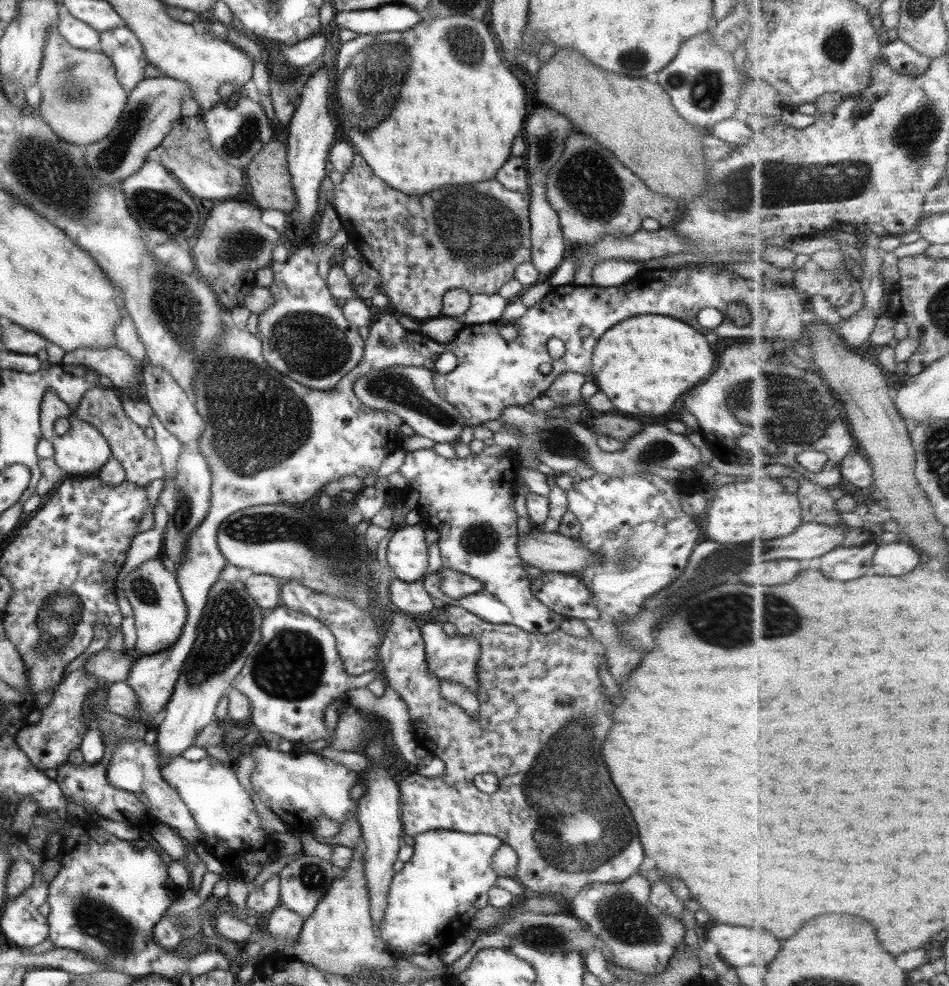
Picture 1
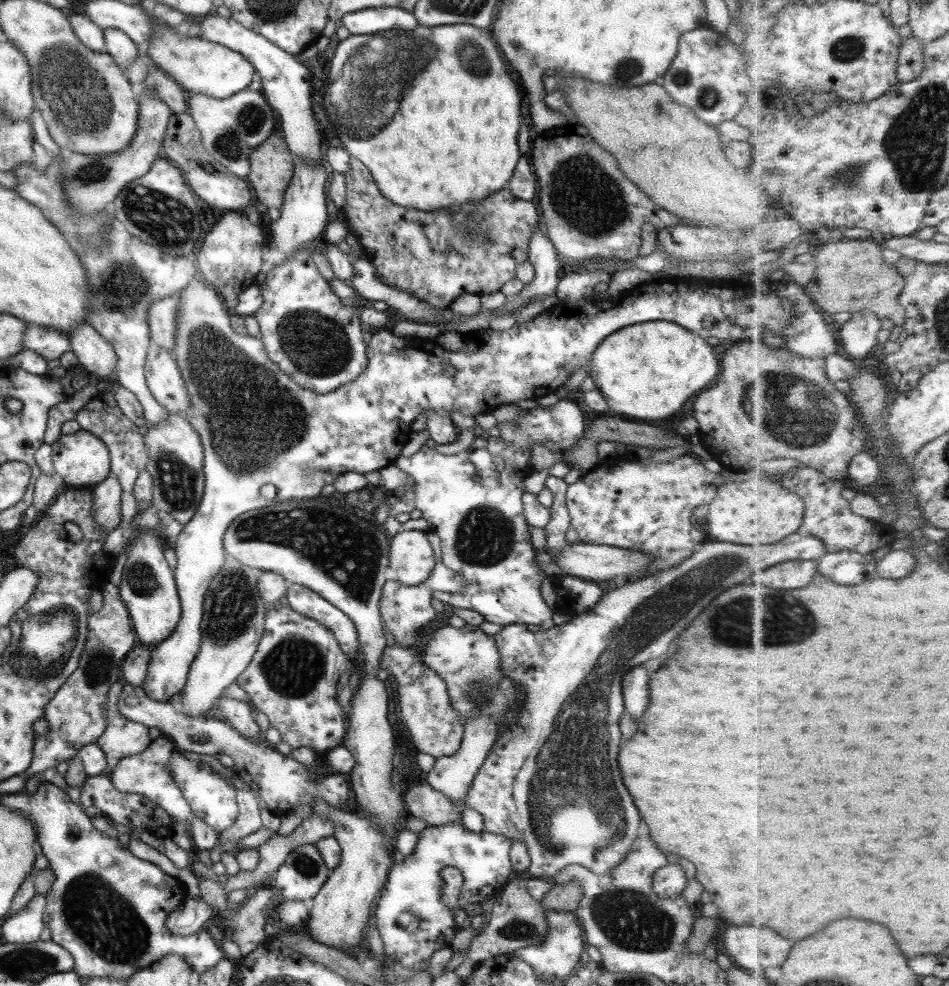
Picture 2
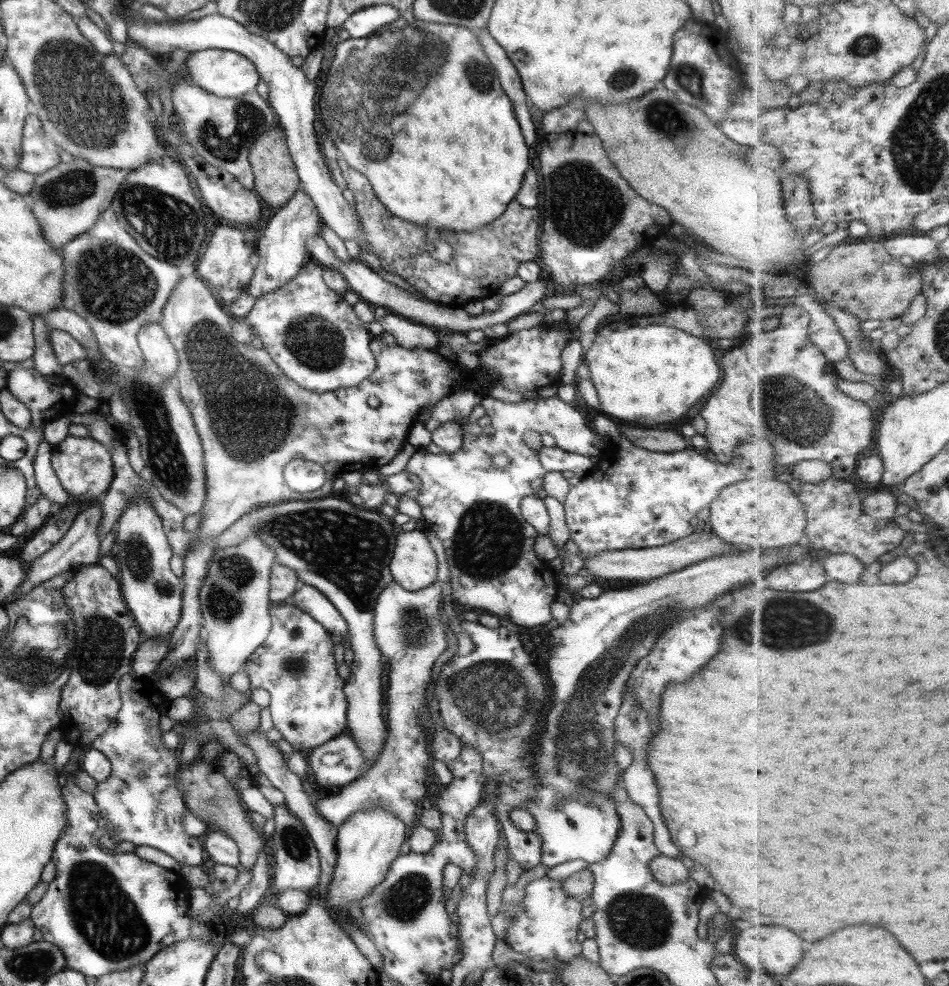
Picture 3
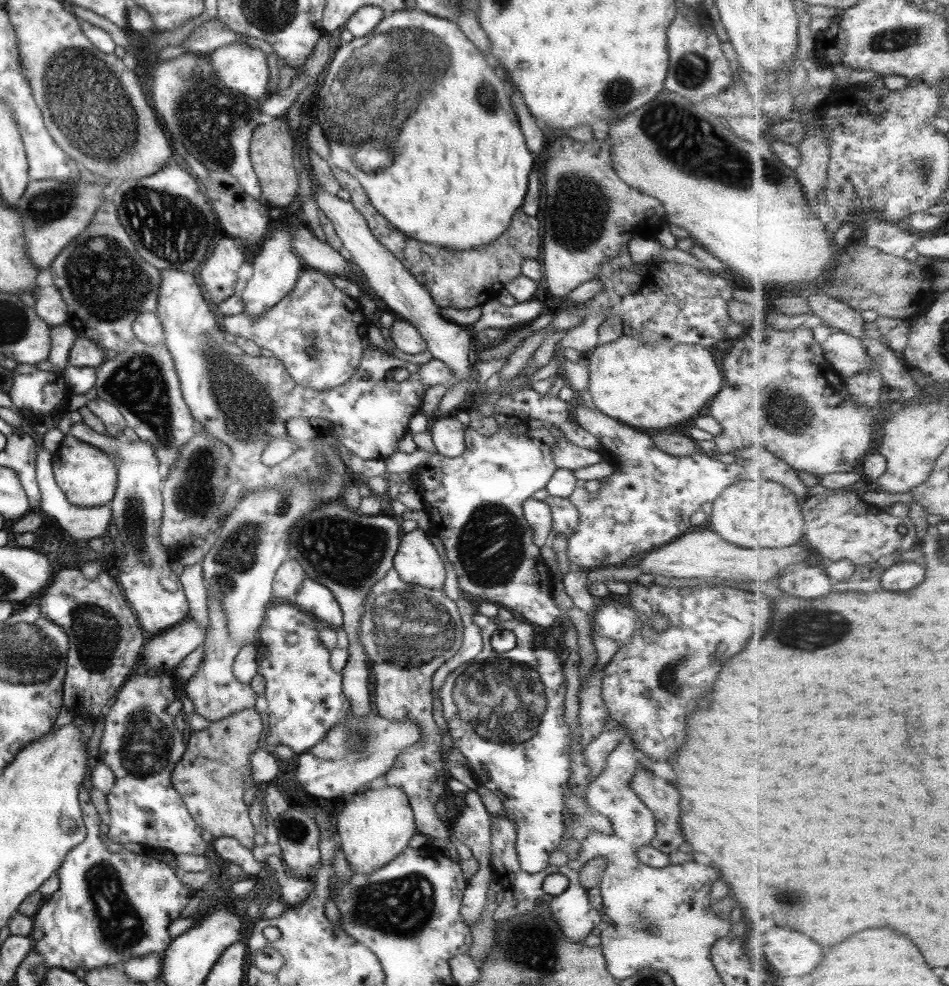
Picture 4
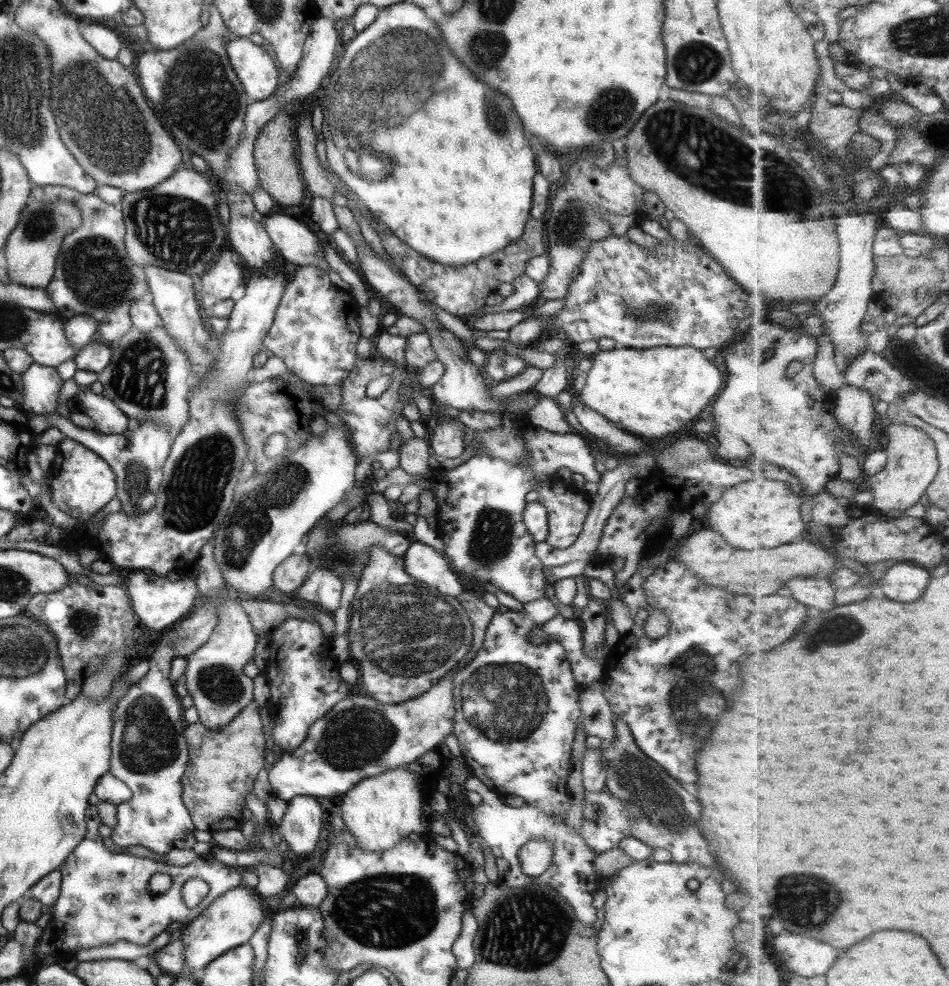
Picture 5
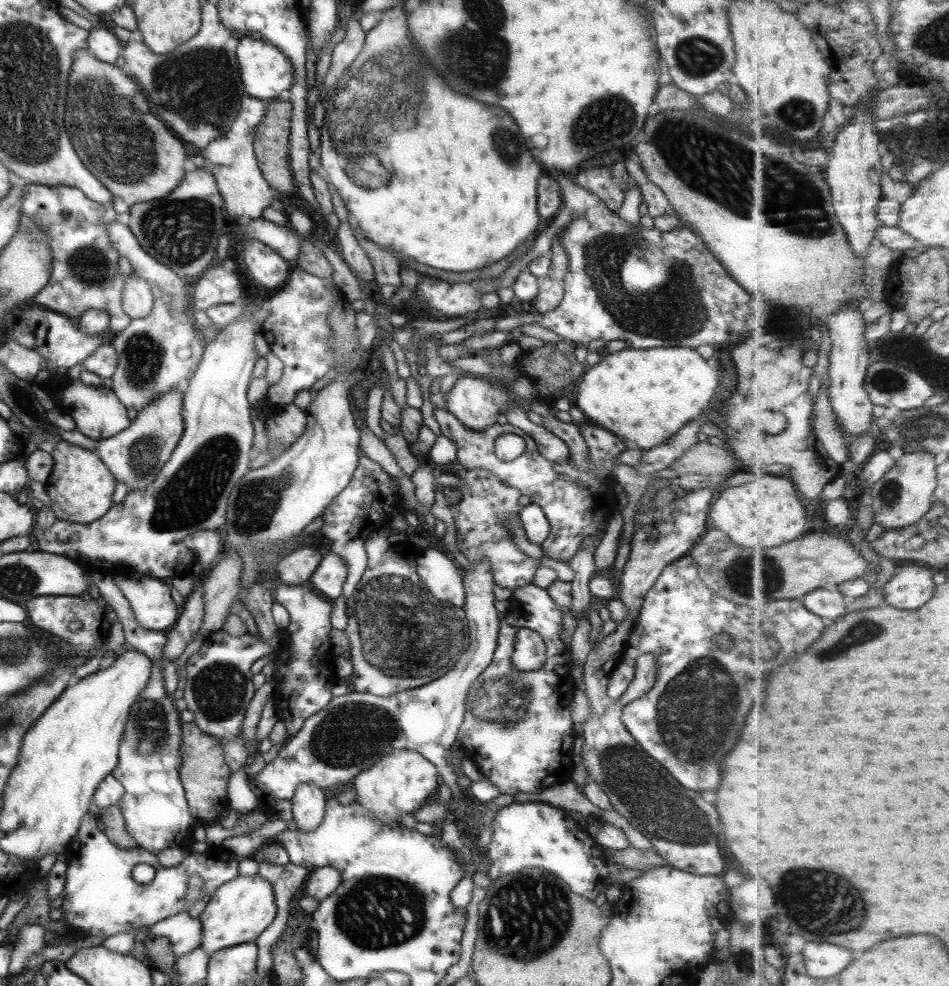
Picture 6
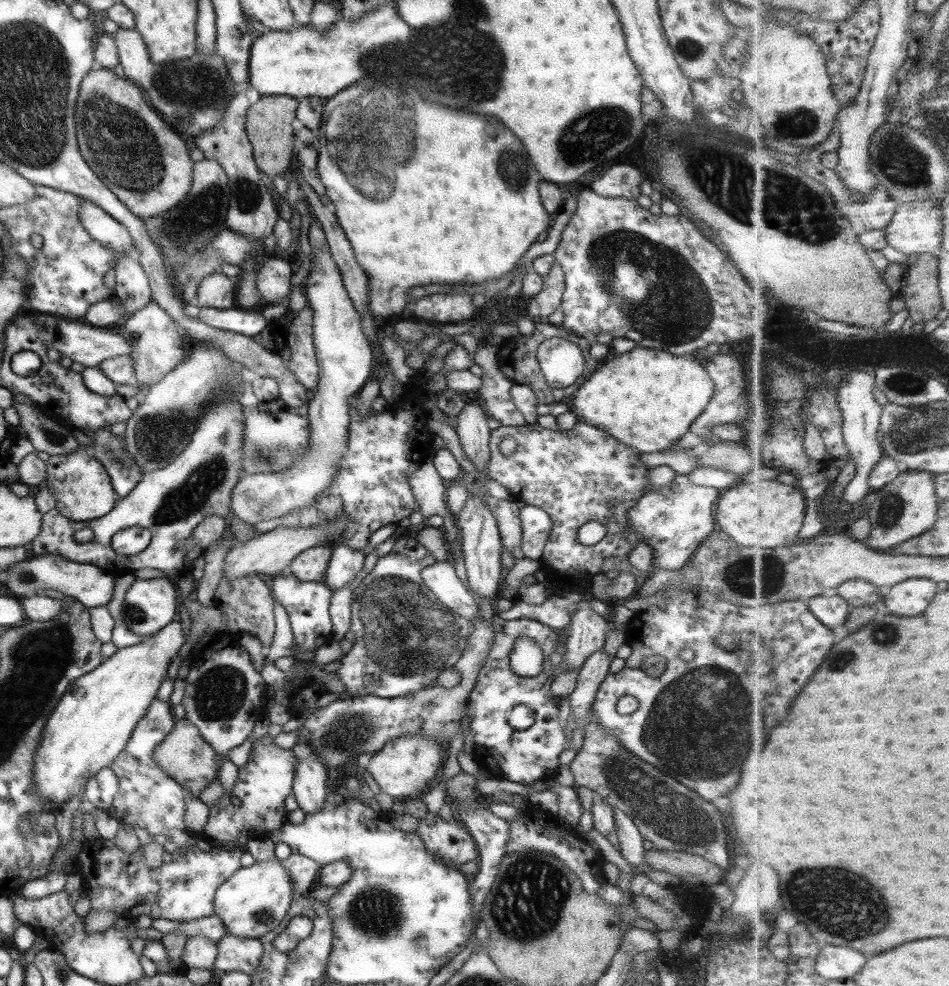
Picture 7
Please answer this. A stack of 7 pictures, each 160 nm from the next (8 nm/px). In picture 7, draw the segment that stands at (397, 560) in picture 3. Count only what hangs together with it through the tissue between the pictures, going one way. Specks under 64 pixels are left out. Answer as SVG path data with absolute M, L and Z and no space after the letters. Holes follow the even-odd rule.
M433 561L433 564L422 568L422 583L436 596L441 605L463 620L472 623L480 610L473 601L473 595L460 583L455 575L455 565L446 561Z

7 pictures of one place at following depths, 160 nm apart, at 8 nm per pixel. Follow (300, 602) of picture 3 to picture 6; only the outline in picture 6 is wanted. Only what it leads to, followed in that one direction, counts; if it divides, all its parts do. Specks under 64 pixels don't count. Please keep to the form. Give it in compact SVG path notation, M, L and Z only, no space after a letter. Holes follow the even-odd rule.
M329 551L319 561L306 584L321 597L332 602L341 595L346 574L344 559Z

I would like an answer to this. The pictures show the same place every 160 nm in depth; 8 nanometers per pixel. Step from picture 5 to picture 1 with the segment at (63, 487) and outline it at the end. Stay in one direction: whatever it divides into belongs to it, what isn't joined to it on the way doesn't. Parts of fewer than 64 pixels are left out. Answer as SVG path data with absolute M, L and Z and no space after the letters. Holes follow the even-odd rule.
M74 414L69 416L68 419L68 429L61 436L54 434L48 439L54 450L54 455L52 456L54 463L61 470L64 470L67 476L93 476L111 457L109 445L103 435L92 424L78 419Z

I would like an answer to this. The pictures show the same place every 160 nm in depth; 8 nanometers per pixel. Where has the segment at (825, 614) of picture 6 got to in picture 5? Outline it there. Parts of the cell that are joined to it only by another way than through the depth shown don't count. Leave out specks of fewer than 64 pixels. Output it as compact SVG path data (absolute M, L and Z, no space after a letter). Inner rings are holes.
M825 576L795 577L787 584L789 595L807 608L821 609L821 612L829 612L835 608L835 589L836 586Z

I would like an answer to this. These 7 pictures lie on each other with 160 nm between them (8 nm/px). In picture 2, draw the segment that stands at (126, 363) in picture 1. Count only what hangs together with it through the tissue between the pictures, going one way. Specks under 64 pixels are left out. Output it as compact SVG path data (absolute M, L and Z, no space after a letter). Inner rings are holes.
M86 323L74 326L69 334L70 350L87 374L107 376L116 370L117 357L113 347Z

